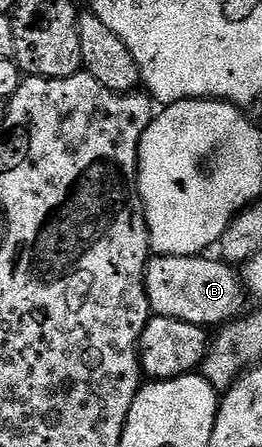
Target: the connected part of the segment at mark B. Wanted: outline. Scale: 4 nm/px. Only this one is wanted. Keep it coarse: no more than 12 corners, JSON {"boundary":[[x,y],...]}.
{"boundary":[[155,255],[143,272],[156,317],[222,327],[245,285],[211,255]]}

